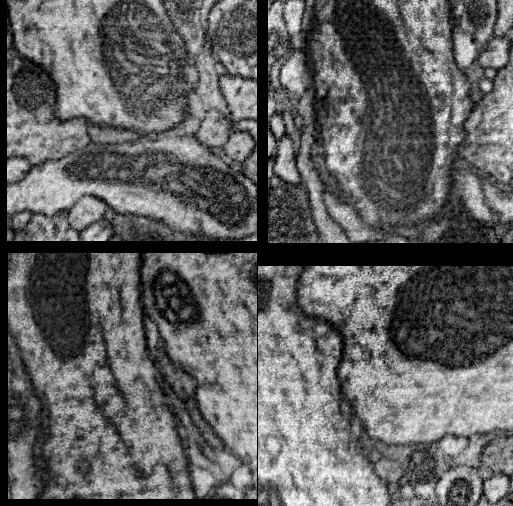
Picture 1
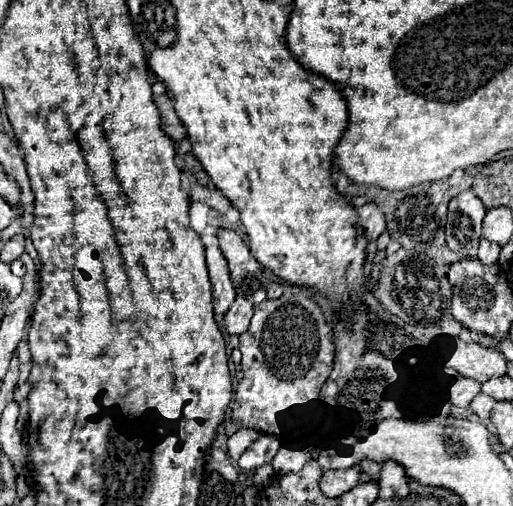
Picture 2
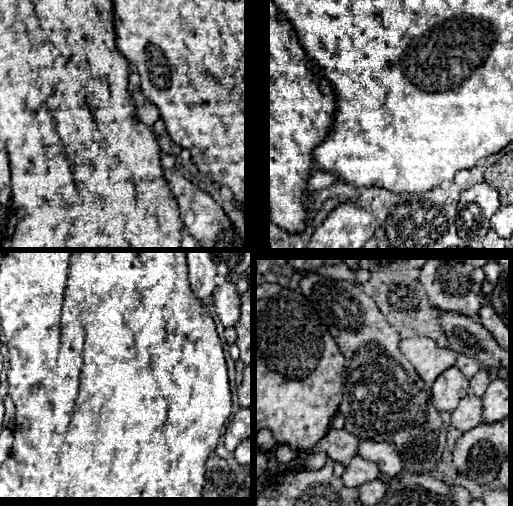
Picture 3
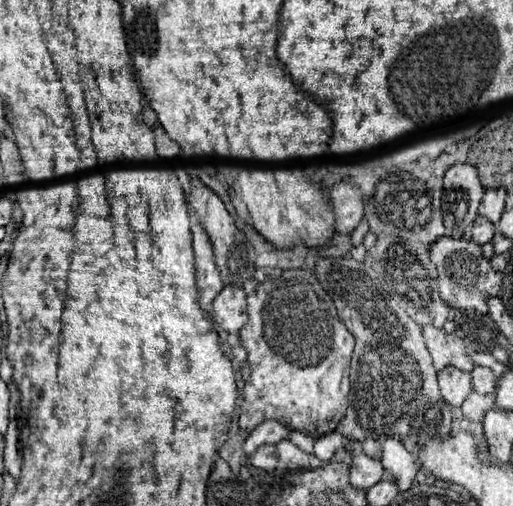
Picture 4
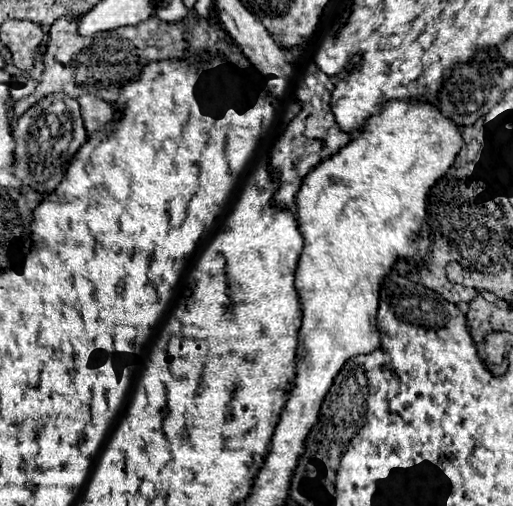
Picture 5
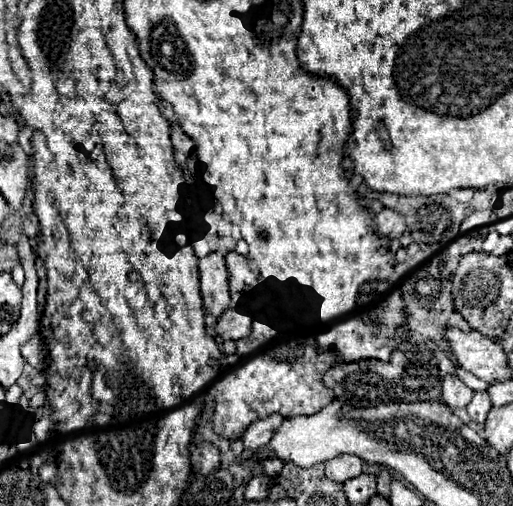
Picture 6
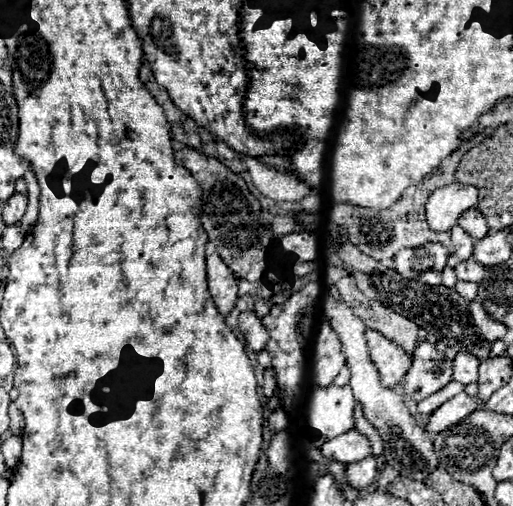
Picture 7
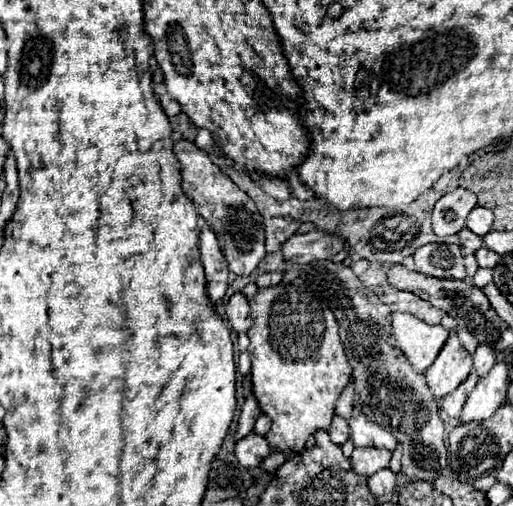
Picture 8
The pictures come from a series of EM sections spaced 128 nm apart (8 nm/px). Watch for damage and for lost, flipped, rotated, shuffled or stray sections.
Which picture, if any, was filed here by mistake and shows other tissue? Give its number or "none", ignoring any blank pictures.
5

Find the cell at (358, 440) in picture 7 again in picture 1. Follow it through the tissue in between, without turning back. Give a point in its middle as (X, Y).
(89, 210)

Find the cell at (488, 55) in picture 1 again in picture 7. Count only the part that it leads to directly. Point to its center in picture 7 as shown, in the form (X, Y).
(256, 335)

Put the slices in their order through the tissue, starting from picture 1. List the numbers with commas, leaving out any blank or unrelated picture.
1, 6, 2, 4, 3, 8, 7

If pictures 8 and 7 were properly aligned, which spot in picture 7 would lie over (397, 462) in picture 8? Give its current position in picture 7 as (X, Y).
(374, 458)

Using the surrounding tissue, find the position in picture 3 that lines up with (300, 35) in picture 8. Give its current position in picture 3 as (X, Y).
(316, 22)

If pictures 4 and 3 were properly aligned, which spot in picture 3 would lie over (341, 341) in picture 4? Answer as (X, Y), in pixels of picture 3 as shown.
(328, 360)

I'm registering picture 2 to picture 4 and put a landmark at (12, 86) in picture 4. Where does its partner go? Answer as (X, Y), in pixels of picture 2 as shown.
(9, 72)

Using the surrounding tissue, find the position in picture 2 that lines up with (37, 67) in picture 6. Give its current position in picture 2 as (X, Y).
(35, 66)

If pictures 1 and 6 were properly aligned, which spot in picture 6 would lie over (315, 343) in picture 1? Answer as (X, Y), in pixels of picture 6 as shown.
(320, 90)

